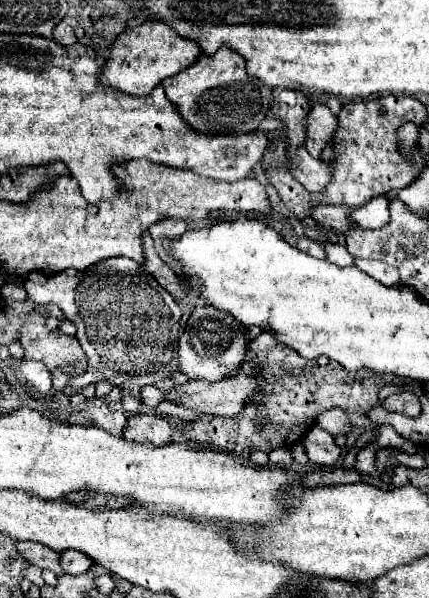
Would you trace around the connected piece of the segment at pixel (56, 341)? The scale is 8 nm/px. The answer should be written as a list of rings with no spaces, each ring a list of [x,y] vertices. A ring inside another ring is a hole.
[[[40,313],[28,315],[20,327],[20,343],[26,351],[26,359],[42,361],[48,371],[74,365],[70,371],[72,377],[78,377],[88,371],[88,355],[80,351],[74,336],[64,335],[57,329],[48,329],[46,319]]]

